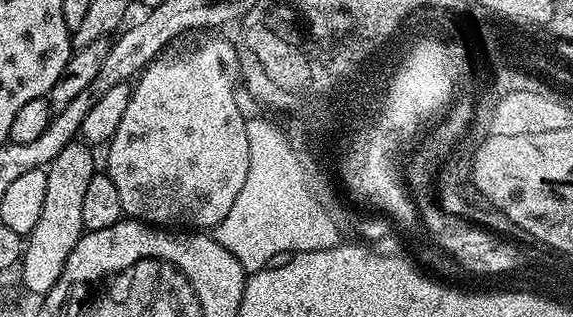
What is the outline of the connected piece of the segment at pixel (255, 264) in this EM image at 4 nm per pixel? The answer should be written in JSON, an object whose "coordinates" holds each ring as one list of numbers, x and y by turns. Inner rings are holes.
{"coordinates":[[253,121,253,123,248,140,248,146,251,147,250,171,243,176,242,189,231,211,227,211,227,215,215,227,218,243,227,251,231,251,231,255,235,255,235,259,245,268,246,274,266,268,274,260,272,257,276,253,296,255,336,246,333,241,333,225,329,225,329,221,321,217,321,209,317,209,317,205,309,201,305,193,305,185,301,185,301,173,297,173,297,161,293,161,293,153,285,149,285,140,277,137,277,132,269,129,269,124,265,121]]}

